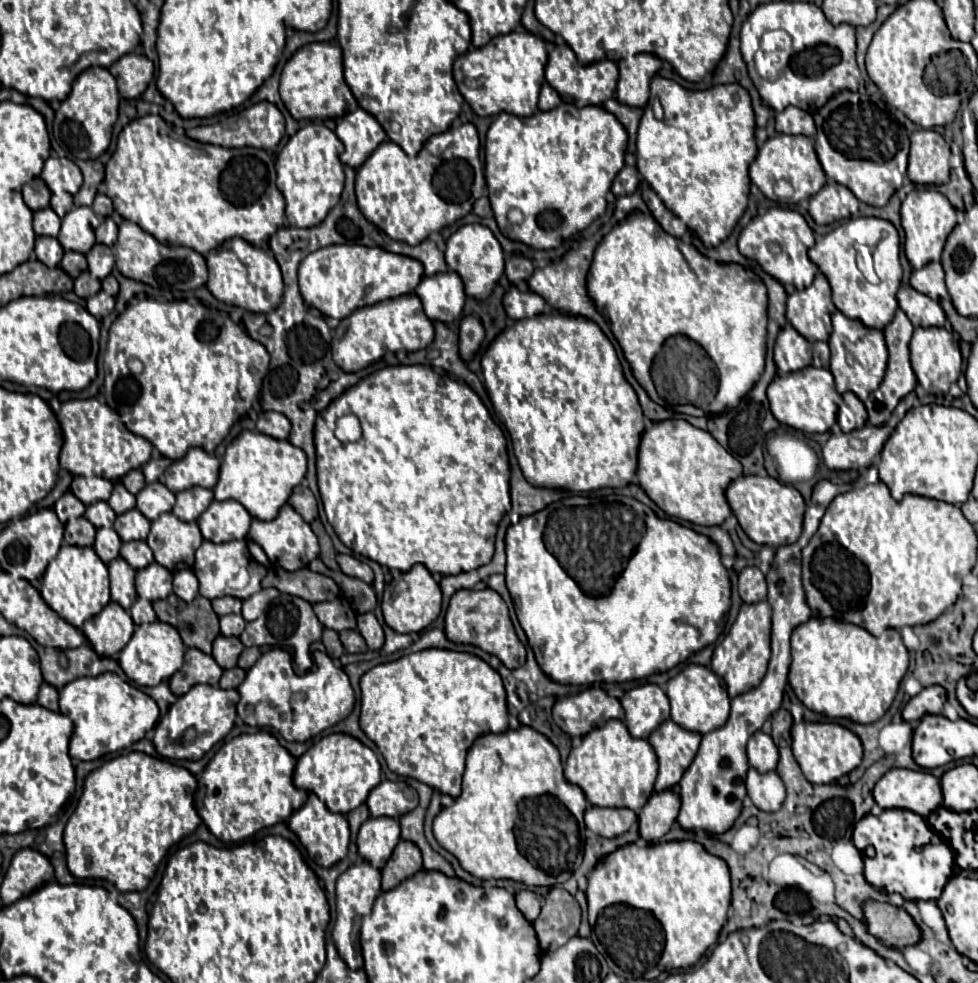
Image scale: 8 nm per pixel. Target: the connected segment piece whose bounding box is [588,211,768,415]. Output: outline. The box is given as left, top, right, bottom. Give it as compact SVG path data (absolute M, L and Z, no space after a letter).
M630 213L602 239L594 251L590 295L604 307L610 329L616 335L638 383L652 401L670 409L670 403L654 393L650 365L670 335L690 335L702 343L714 359L720 387L706 407L682 407L686 415L716 415L736 407L764 371L766 357L766 309L768 293L760 277L740 263L720 263L698 253L692 243L666 233L652 215Z

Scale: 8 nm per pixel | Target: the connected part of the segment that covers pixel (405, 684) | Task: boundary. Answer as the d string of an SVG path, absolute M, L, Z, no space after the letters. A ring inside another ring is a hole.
M424 649L382 663L366 671L360 679L362 713L360 727L374 741L388 767L404 777L414 777L450 797L460 795L466 753L472 741L484 733L508 729L508 707L502 677L480 657L466 651Z

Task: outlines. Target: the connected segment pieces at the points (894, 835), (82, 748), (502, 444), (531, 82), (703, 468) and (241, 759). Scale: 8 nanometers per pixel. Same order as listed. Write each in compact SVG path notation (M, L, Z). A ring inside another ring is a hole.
M884 809L880 815L868 813L856 825L852 841L862 853L866 881L878 889L884 889L888 895L900 893L908 901L938 899L938 895L942 893L942 887L946 885L946 881L950 879L952 869L954 869L954 853L950 851L950 847L942 841L940 835L934 835L934 831L930 831L930 827L922 815L908 811L908 809Z
M116 673L98 677L78 677L60 689L60 713L72 717L74 733L70 755L80 761L94 761L108 753L118 753L140 741L158 721L158 705L134 685L122 681Z
M394 365L394 367L384 367L380 371L374 371L372 375L360 379L354 387L348 387L324 411L318 413L316 427L314 427L314 445L316 445L318 487L320 487L320 497L324 503L326 517L330 525L334 527L336 535L340 537L340 541L352 551L362 553L364 557L380 565L386 565L390 569L408 571L414 563L422 563L426 565L430 573L440 573L440 575L456 575L460 571L472 571L474 567L486 565L492 559L496 527L503 515L511 510L510 466L506 439L502 429L492 421L480 397L464 381L456 381L456 379L450 379L448 375L440 375L430 365ZM348 413L354 413L360 419L360 425L364 427L362 437L354 443L342 443L334 435L338 417Z
M506 33L506 35L496 35L490 43L484 47L470 47L466 53L462 53L454 61L454 81L468 101L468 105L474 109L476 115L486 117L486 115L498 115L502 111L514 111L514 115L532 115L538 109L538 93L544 83L544 65L546 65L548 53L544 39L534 35L534 33Z
M664 419L646 429L638 465L638 485L668 515L696 525L720 525L732 513L724 491L730 481L742 475L742 465L708 431L694 427L686 419Z
M268 733L238 735L224 743L202 773L206 797L198 809L206 827L224 843L238 843L256 831L290 817L306 801L306 793L292 783L296 757Z

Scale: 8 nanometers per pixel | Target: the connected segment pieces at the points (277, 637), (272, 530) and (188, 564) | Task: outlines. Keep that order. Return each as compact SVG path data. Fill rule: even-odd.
M276 595L266 611L254 619L254 621L248 621L246 623L246 629L244 633L240 635L244 647L252 647L252 645L272 645L272 647L284 647L284 649L290 649L292 655L294 655L294 663L298 667L298 671L308 671L312 667L312 657L310 657L310 643L312 641L318 641L322 637L322 623L318 621L316 613L312 611L312 605L300 597L294 597L294 595Z
M284 505L278 513L276 519L272 521L260 521L260 519L252 519L250 525L250 533L248 539L254 539L268 555L268 559L274 565L284 567L286 571L296 571L306 567L312 559L318 557L320 547L318 547L318 537L314 535L314 531L310 529L310 525L296 513L296 509L292 505Z
M162 513L156 521L152 521L146 541L154 553L154 559L176 573L182 569L192 569L194 551L200 547L202 539L204 537L198 523L182 521L174 513Z

